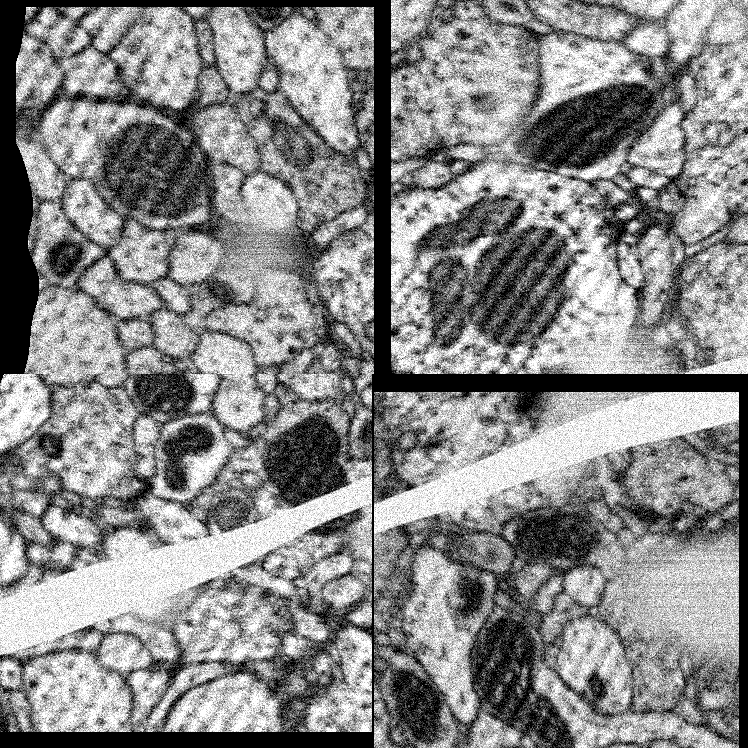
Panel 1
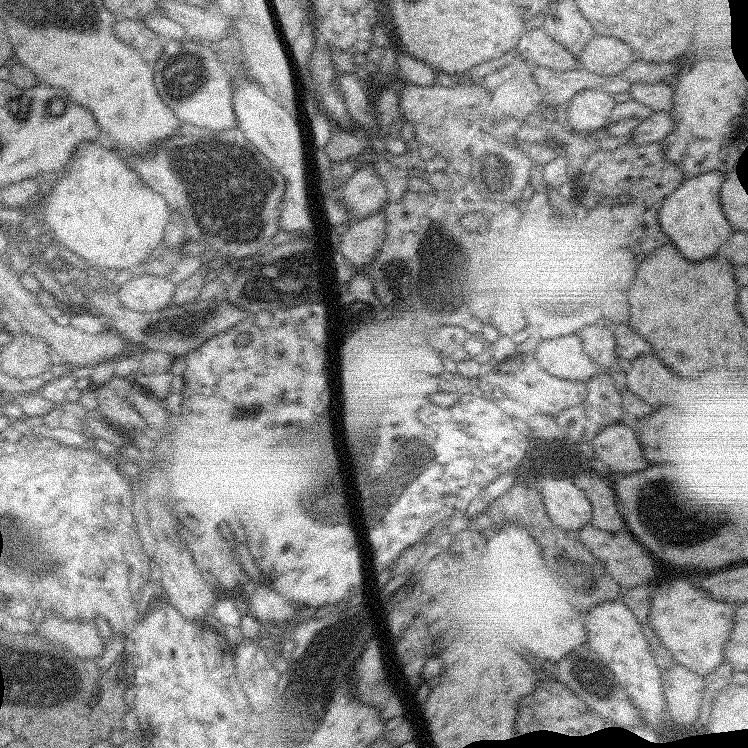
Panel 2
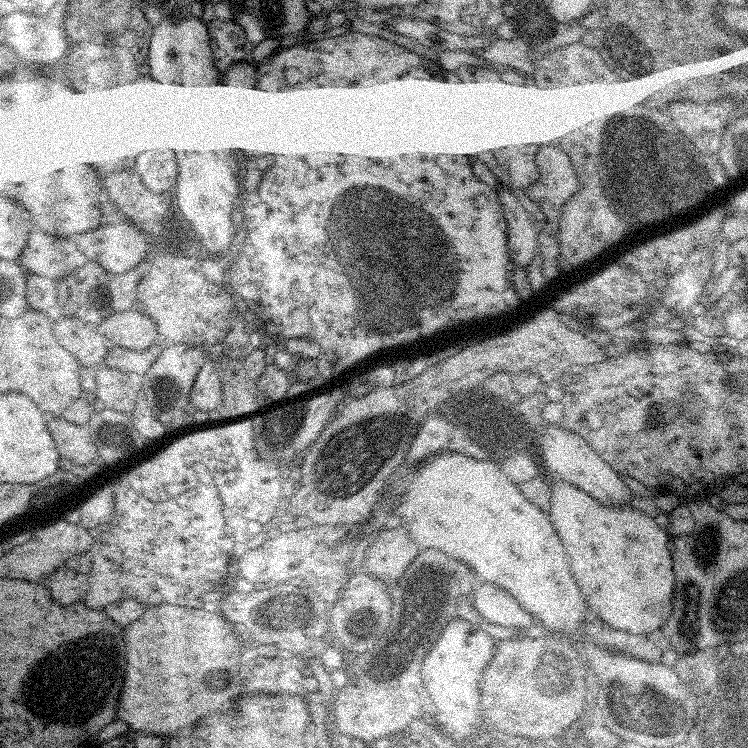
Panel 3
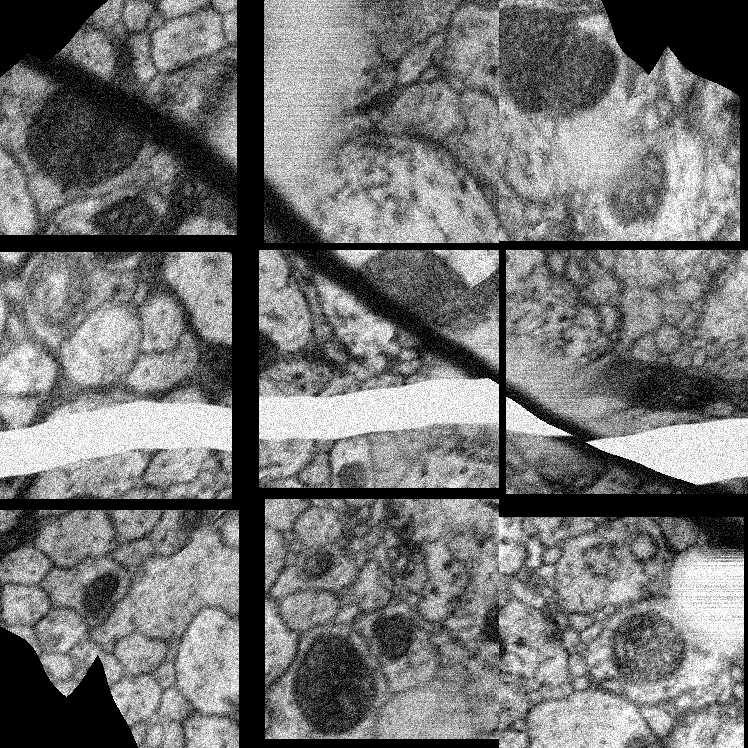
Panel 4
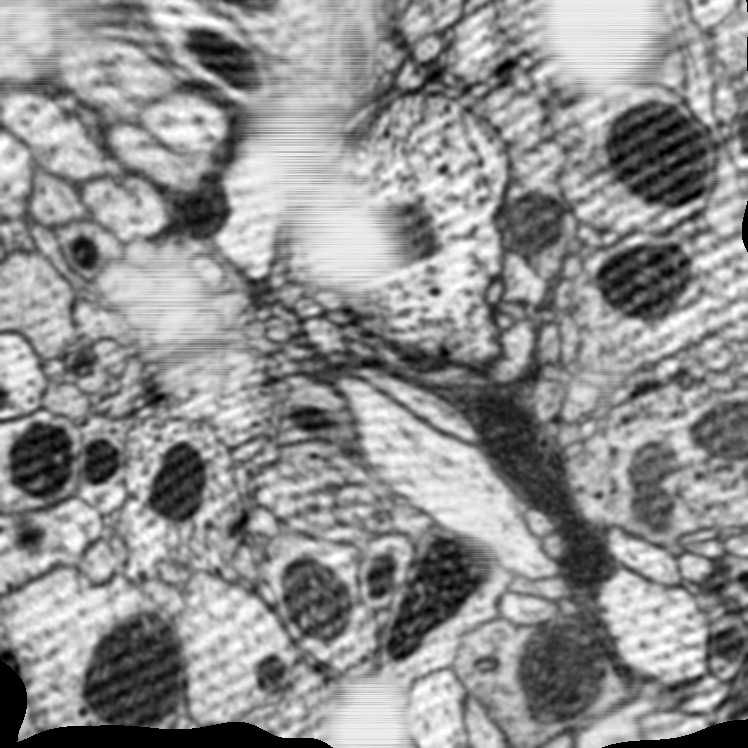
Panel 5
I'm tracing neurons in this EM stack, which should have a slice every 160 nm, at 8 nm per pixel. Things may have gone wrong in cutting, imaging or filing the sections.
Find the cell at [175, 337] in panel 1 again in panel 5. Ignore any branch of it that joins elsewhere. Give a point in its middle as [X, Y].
[112, 356]

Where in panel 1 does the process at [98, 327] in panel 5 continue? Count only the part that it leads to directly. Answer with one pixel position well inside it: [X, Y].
[128, 301]

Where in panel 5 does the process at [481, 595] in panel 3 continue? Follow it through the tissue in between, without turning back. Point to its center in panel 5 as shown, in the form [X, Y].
[529, 610]

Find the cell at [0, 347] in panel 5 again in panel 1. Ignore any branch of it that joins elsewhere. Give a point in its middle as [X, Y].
[23, 405]

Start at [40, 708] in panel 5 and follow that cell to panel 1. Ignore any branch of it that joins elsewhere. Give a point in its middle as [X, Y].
[84, 714]

